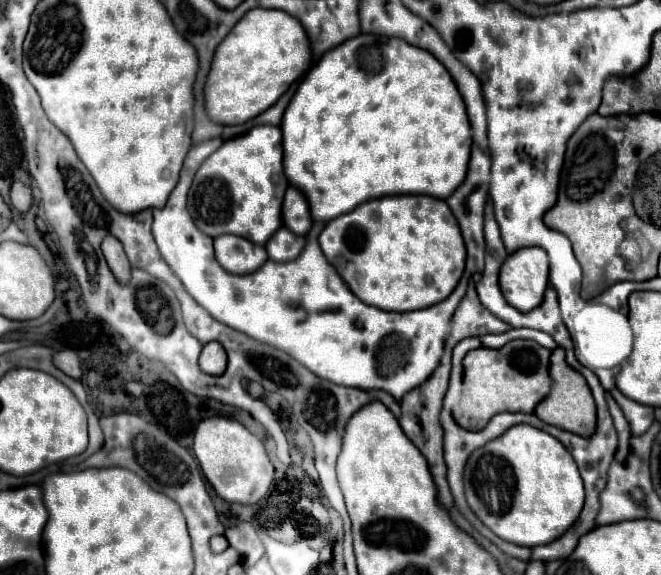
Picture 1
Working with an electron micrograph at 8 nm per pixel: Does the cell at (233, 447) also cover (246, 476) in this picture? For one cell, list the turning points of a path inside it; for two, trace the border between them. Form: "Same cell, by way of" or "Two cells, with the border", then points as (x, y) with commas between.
Same cell, by way of (247, 460)

